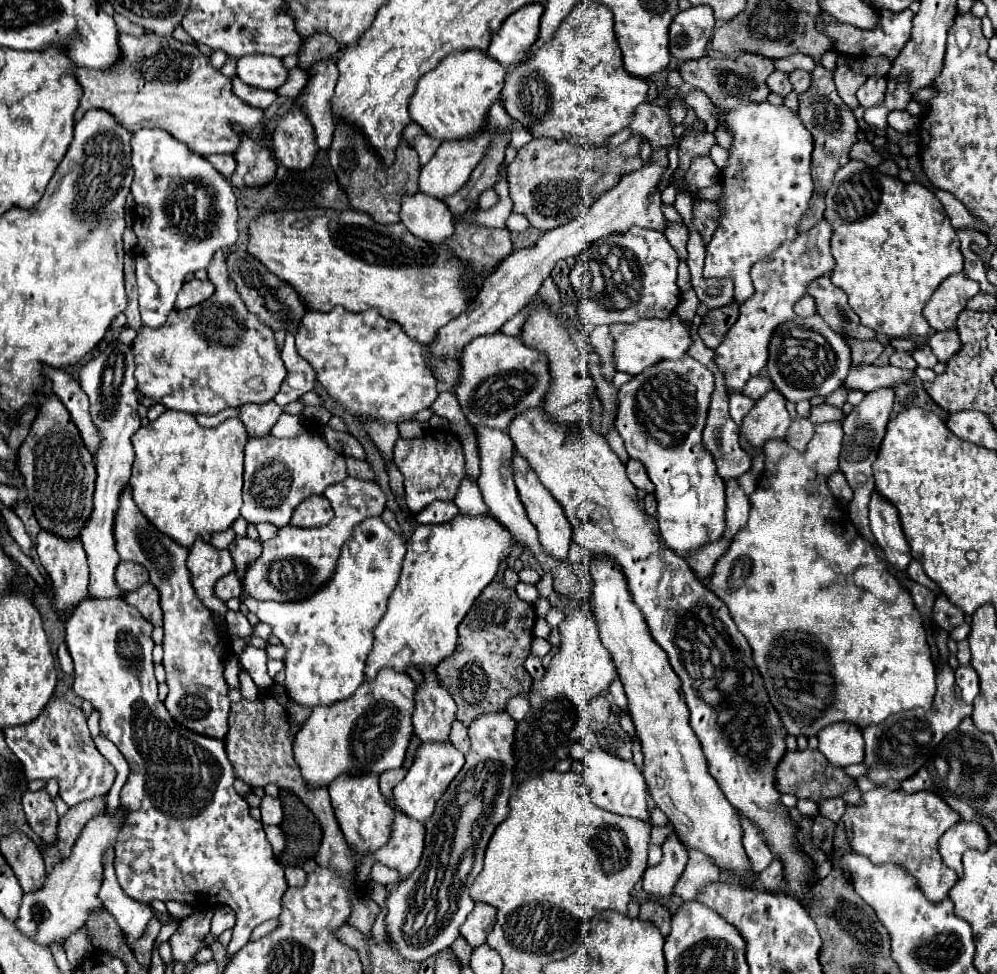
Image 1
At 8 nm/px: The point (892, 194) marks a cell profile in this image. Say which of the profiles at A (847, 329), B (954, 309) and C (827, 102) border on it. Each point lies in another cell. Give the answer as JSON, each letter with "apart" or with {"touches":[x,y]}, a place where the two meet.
{"A":{"touches":[851,306]},"B":{"touches":[931,296]},"C":{"touches":[831,185]}}

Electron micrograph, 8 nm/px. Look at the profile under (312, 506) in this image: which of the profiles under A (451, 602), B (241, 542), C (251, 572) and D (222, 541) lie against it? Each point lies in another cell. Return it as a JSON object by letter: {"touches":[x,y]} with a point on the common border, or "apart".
{"A":"apart","B":"apart","C":{"touches":[322,525]},"D":"apart"}

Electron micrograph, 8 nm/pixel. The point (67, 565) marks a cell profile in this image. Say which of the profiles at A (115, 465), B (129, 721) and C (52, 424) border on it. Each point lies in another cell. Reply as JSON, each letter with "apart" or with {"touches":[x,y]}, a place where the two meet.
{"A":{"touches":[87,564]},"B":{"touches":[81,600]},"C":{"touches":[59,535]}}

